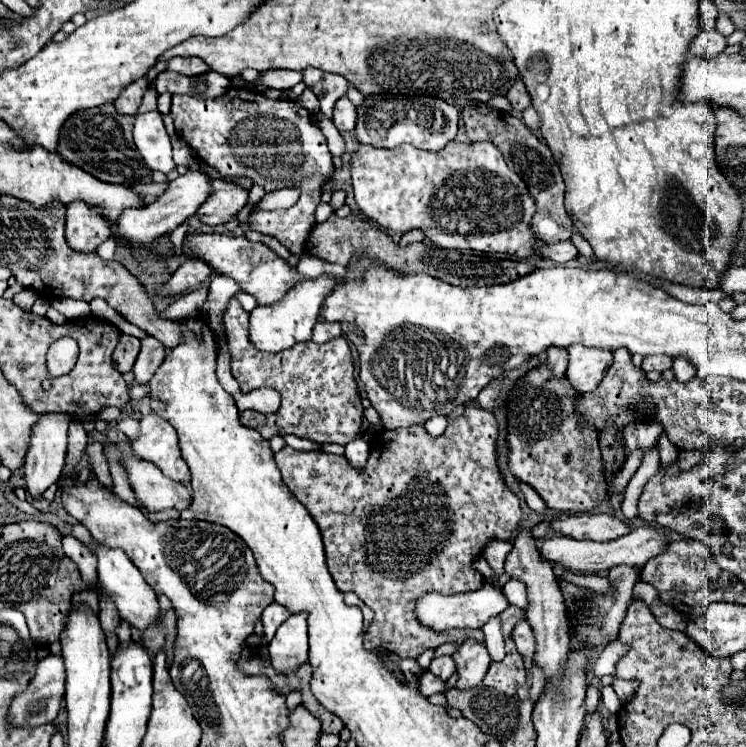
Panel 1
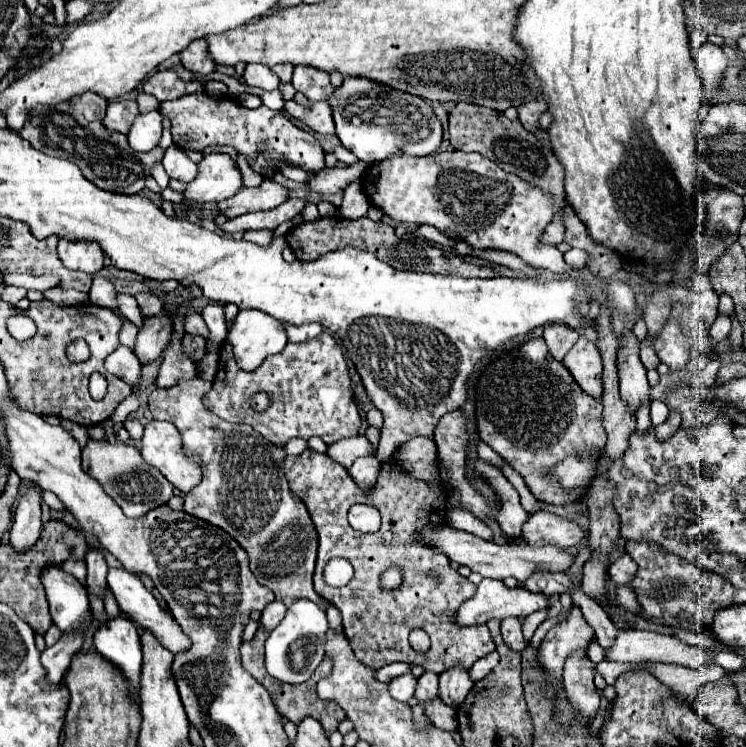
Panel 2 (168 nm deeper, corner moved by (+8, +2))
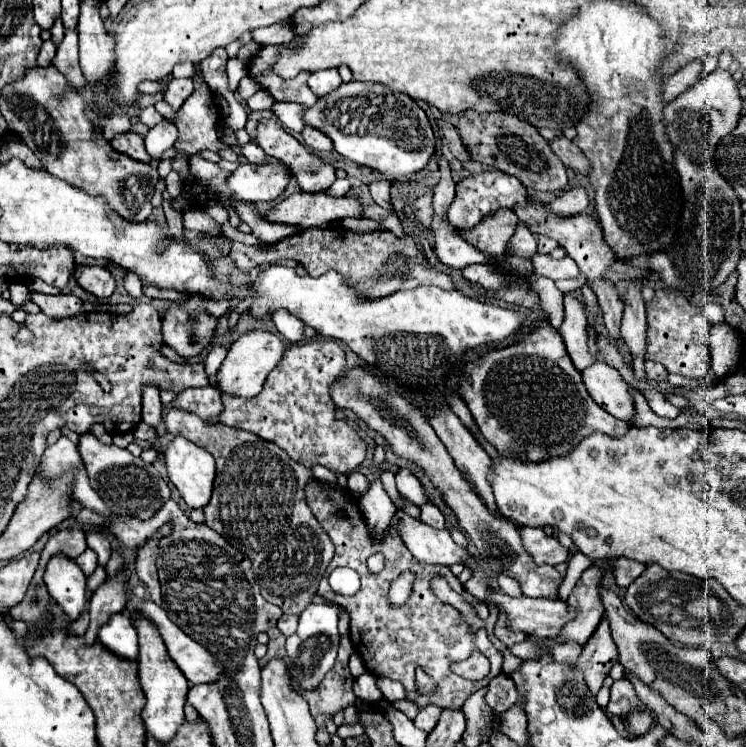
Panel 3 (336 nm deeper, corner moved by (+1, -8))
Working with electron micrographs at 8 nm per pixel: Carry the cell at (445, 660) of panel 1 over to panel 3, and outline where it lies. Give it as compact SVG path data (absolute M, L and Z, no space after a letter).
M427 705L427 707L421 707L419 709L419 713L417 713L417 717L415 717L415 725L419 727L419 729L423 729L423 731L431 731L433 727L435 727L435 723L439 721L439 715L441 715L441 707L437 707L437 705Z

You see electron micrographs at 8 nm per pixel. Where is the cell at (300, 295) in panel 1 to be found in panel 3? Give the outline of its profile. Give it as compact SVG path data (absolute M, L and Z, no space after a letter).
M253 329L253 331L247 331L243 333L231 347L229 347L229 353L225 357L225 361L221 363L219 371L217 371L217 381L219 381L219 387L223 391L227 391L229 395L237 395L237 397L255 397L269 371L275 369L275 365L281 361L283 353L287 351L285 343L271 331L261 331L261 329Z

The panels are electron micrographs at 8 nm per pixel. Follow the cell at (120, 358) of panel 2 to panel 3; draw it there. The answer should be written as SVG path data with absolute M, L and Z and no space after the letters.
M155 385L143 387L143 423L157 427L161 423L161 401L159 389Z

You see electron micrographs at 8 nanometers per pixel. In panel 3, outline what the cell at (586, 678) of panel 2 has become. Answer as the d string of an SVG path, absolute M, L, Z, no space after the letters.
M603 619L599 623L599 629L585 643L583 653L579 655L575 667L579 667L579 671L583 671L589 691L593 695L597 695L597 691L603 685L603 679L609 675L609 671L615 663L617 663L617 647L611 639L607 619Z

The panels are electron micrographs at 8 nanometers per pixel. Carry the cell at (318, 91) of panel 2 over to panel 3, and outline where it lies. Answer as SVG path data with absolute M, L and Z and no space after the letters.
M325 69L325 71L315 71L309 77L309 89L317 95L323 97L331 91L335 91L335 87L339 87L343 81L337 73L337 69Z

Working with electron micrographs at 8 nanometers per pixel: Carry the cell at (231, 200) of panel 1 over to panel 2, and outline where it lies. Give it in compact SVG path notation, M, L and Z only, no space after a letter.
M264 179L264 183L260 187L254 187L254 189L244 187L244 189L240 189L240 193L236 193L236 197L230 197L230 199L218 203L218 209L224 217L232 219L232 217L252 213L252 211L274 209L274 207L282 205L288 197L290 195L284 185Z

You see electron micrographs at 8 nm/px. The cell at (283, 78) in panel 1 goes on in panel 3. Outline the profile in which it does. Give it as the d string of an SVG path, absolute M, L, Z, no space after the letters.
M245 75L243 79L241 79L241 83L239 83L239 87L237 87L237 91L239 91L239 95L243 97L243 99L249 99L251 95L255 95L257 91L261 91L263 87L251 77L251 75Z

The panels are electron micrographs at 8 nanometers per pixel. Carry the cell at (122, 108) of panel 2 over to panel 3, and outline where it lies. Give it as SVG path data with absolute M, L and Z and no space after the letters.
M127 131L127 133L119 133L111 139L111 145L115 147L115 151L121 151L125 155L131 155L133 159L137 161L143 161L143 163L149 163L151 157L147 155L145 151L145 145L143 145L143 137L133 133L133 131Z

